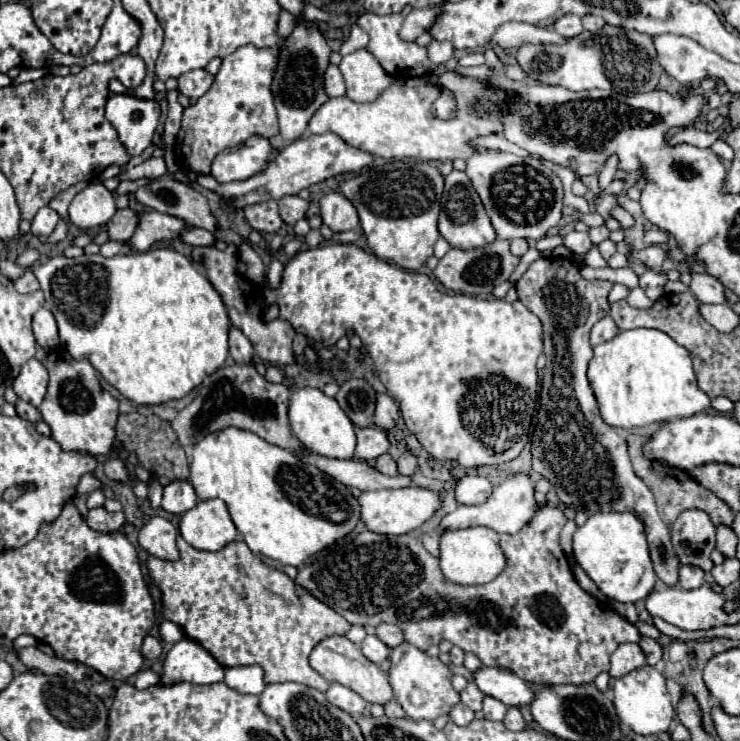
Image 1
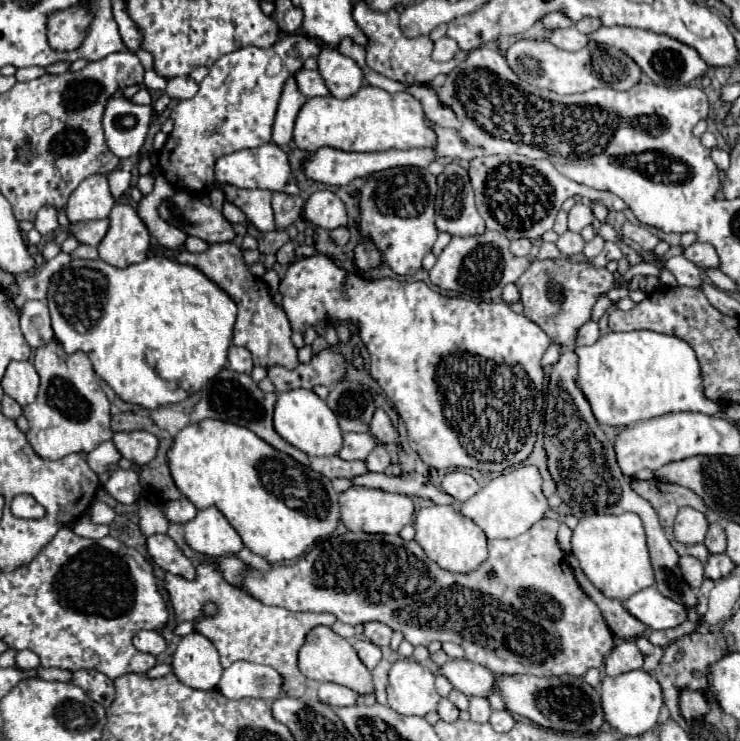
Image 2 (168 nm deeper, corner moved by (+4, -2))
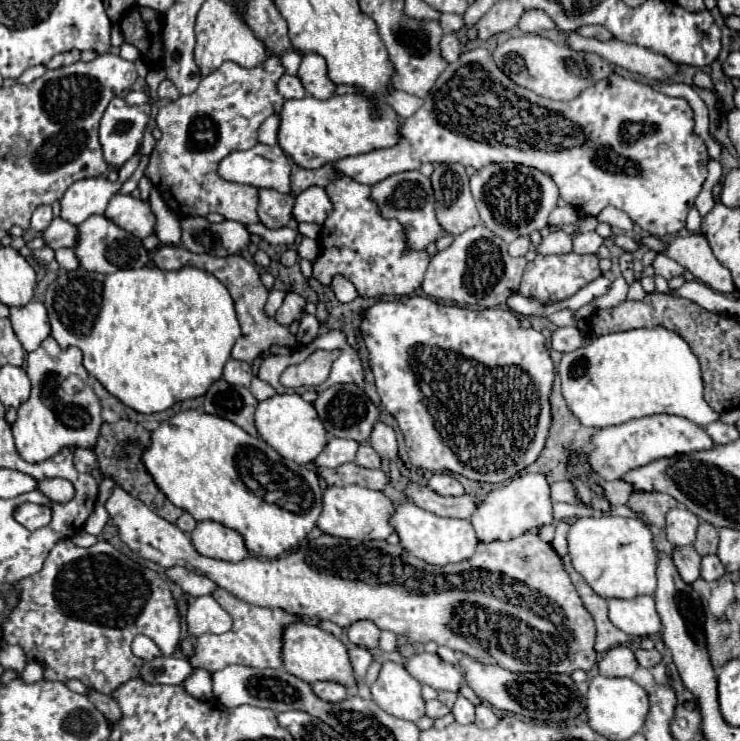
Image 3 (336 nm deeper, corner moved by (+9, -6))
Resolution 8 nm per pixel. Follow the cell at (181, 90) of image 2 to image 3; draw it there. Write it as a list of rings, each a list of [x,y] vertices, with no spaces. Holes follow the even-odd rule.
[[[162,80],[160,82],[160,86],[158,86],[158,96],[162,98],[162,100],[176,100],[176,98],[180,98],[180,90],[172,84],[172,80]]]

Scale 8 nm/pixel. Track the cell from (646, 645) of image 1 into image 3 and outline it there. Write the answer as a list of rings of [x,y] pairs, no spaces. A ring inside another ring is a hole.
[[[638,648],[634,654],[636,654],[638,664],[644,666],[644,668],[652,668],[652,666],[656,666],[662,660],[658,650],[642,650],[642,648]]]

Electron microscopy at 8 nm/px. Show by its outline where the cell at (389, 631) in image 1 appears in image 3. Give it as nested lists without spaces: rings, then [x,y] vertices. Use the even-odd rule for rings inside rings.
[[[360,620],[360,622],[354,622],[350,628],[348,628],[348,638],[350,642],[354,642],[356,646],[362,646],[362,648],[378,648],[378,638],[380,638],[380,628],[370,622],[370,620]]]

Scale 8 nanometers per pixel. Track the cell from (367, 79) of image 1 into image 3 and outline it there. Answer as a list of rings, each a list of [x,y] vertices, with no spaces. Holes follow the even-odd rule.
[[[304,54],[298,78],[302,80],[306,92],[314,98],[328,100],[336,92],[336,84],[330,80],[328,70],[326,70],[326,60],[320,54]]]

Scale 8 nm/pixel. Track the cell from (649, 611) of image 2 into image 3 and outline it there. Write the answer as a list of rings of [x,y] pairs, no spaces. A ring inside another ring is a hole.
[[[636,596],[630,600],[608,600],[610,606],[610,620],[614,626],[624,630],[626,634],[632,636],[652,636],[662,632],[660,616],[654,608],[654,598],[652,596]]]

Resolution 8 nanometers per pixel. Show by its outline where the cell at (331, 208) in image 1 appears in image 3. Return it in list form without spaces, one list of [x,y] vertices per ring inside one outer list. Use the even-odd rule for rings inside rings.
[[[312,186],[298,194],[292,216],[296,218],[296,222],[314,222],[322,226],[328,218],[328,212],[332,212],[332,202],[328,200],[328,194],[320,186]]]

